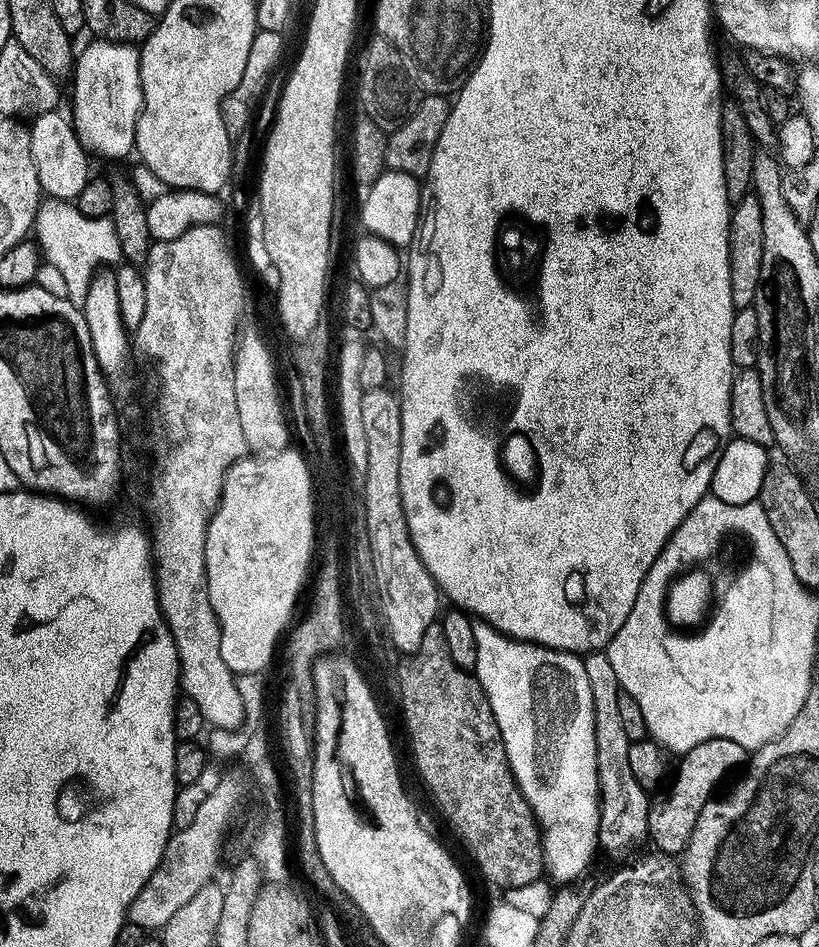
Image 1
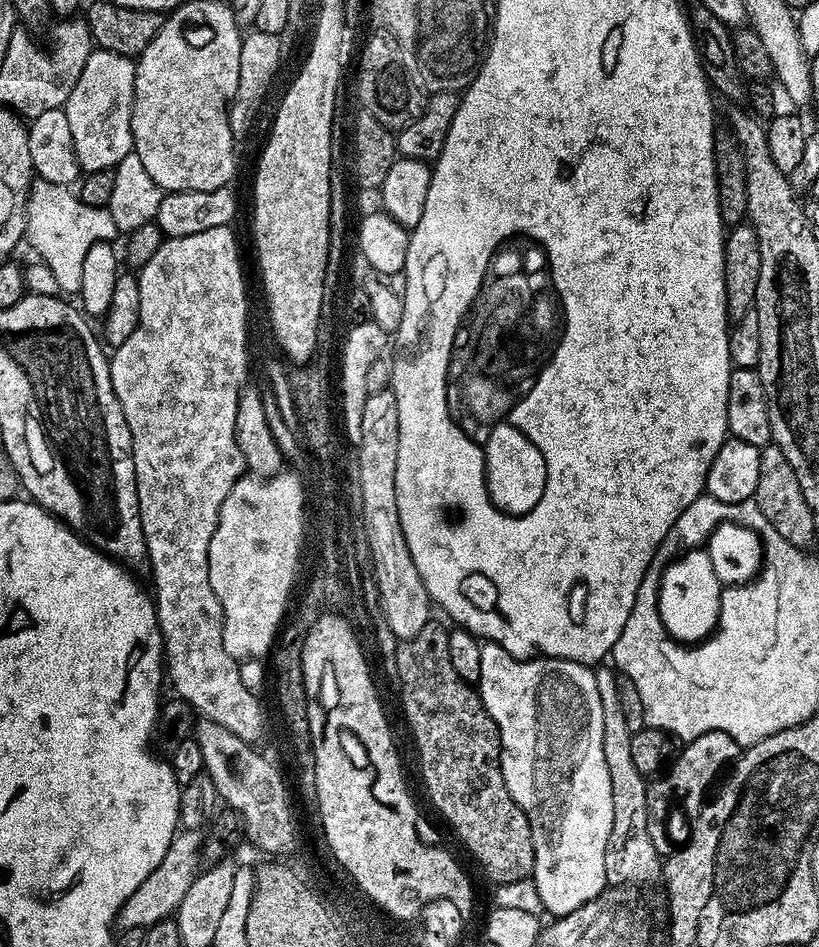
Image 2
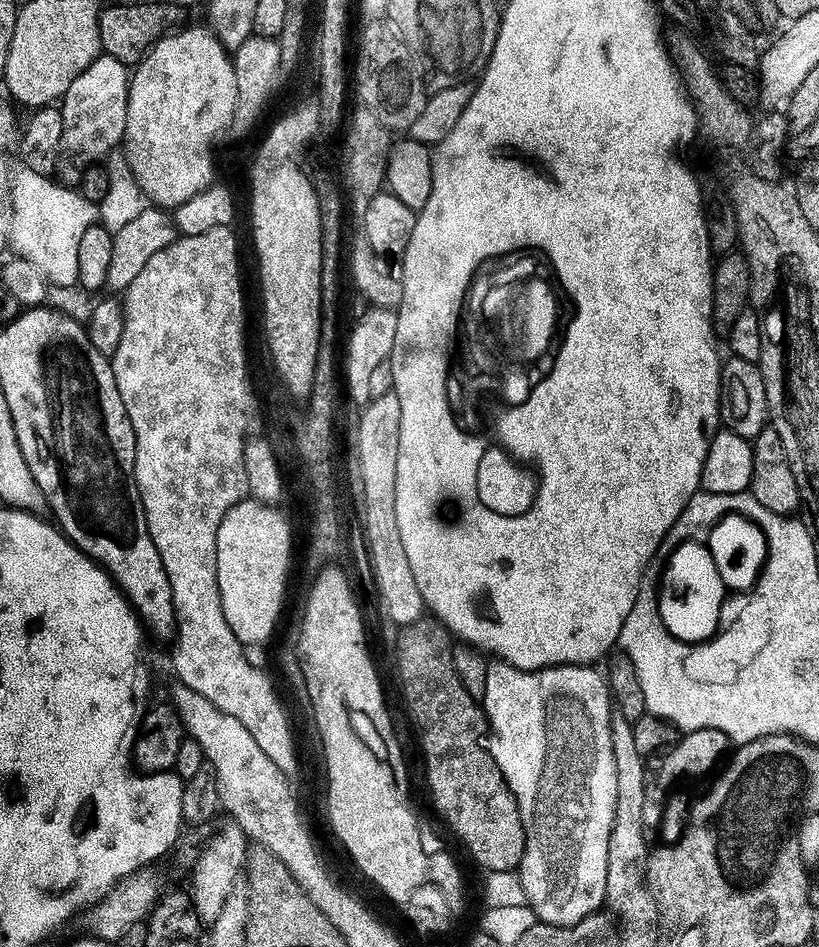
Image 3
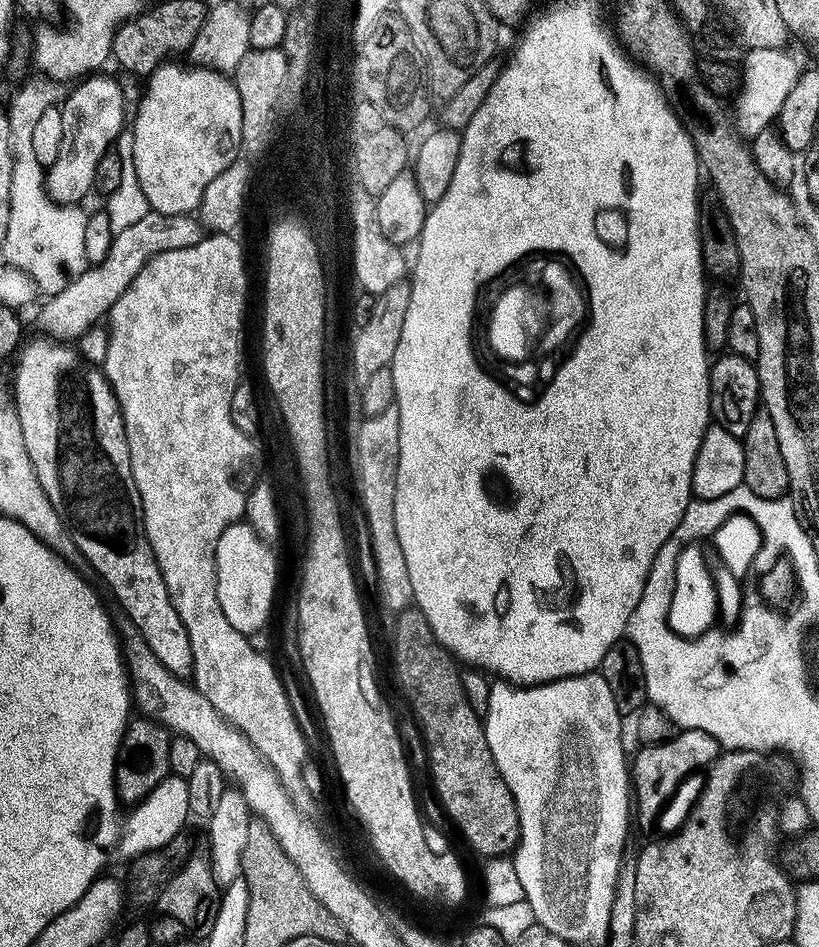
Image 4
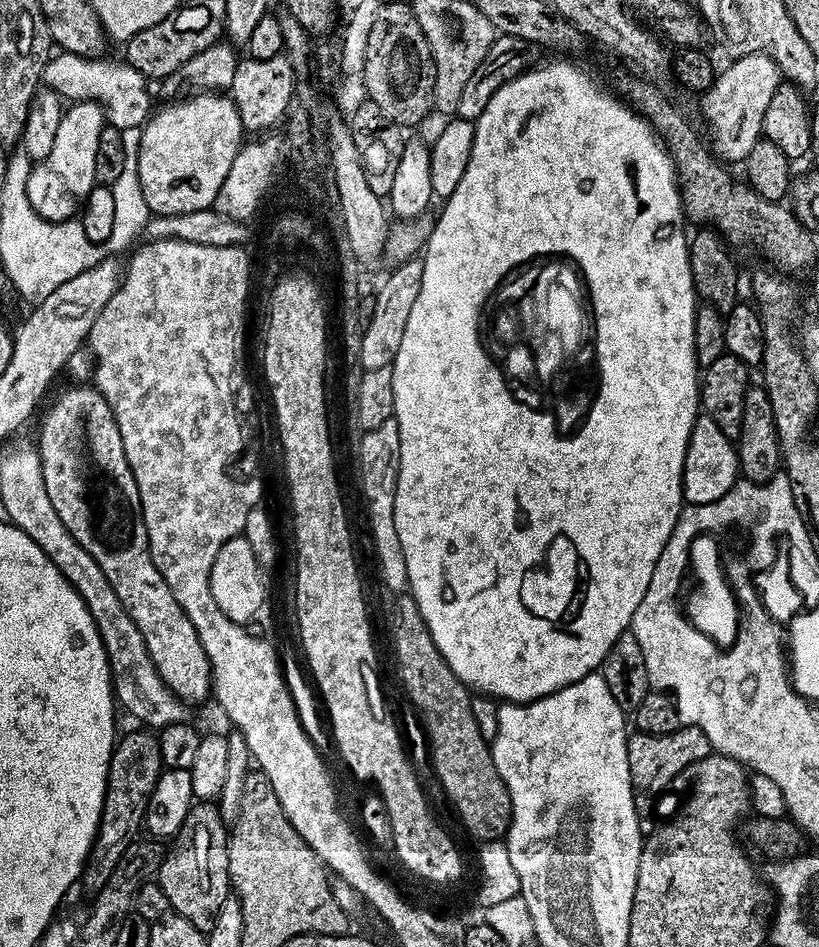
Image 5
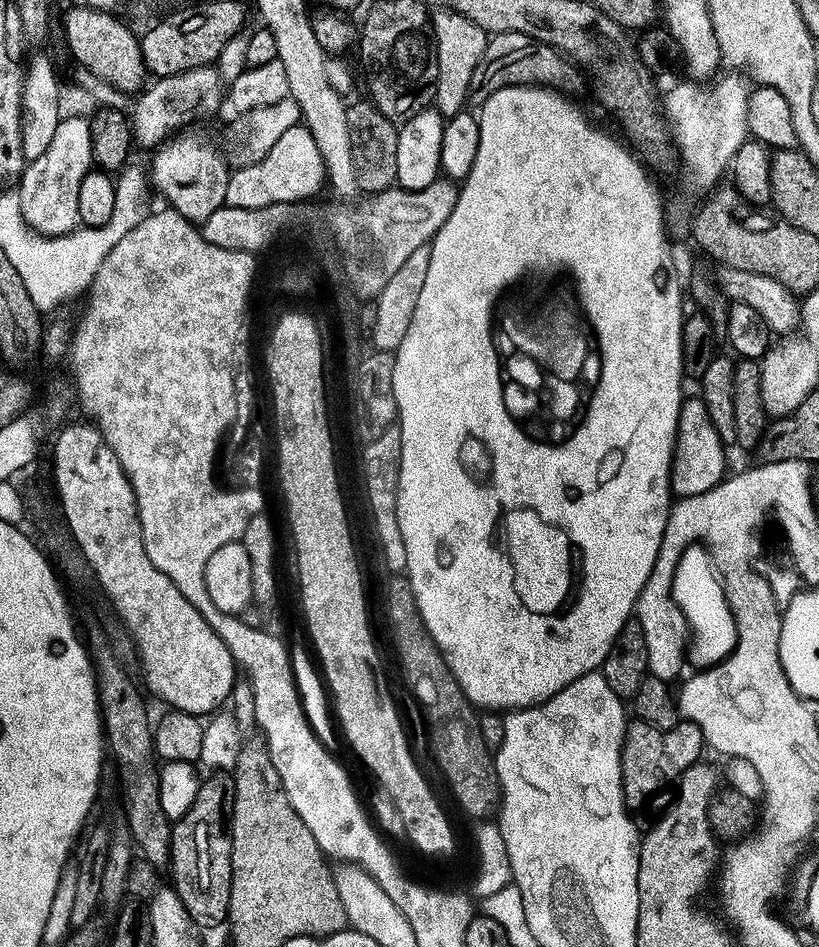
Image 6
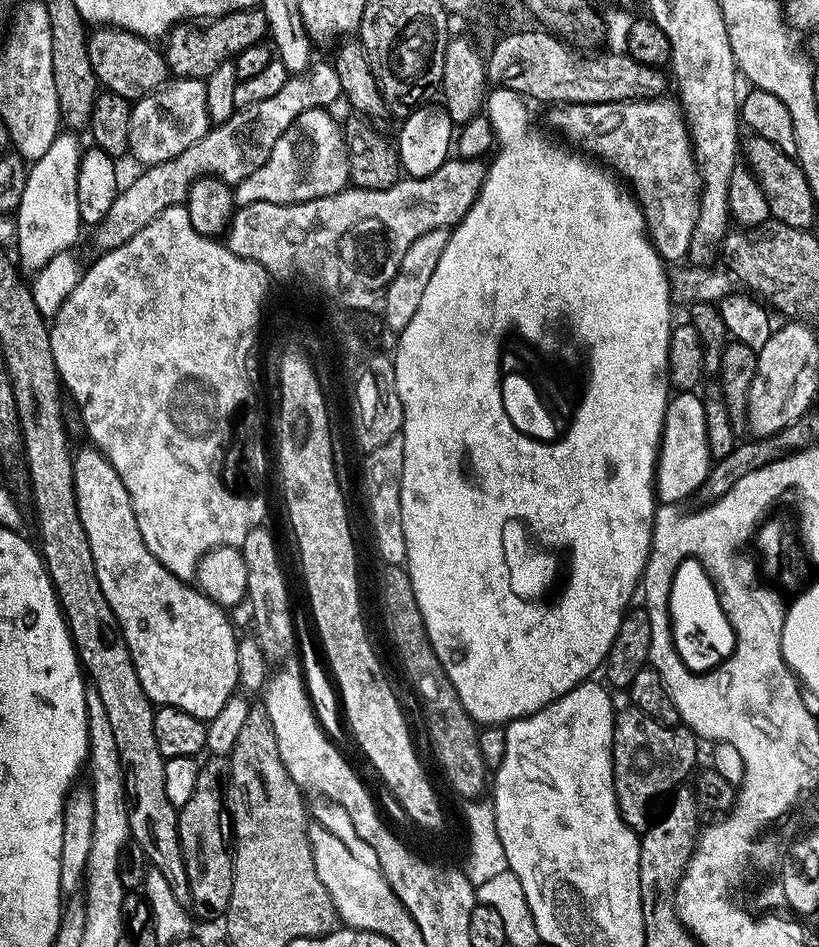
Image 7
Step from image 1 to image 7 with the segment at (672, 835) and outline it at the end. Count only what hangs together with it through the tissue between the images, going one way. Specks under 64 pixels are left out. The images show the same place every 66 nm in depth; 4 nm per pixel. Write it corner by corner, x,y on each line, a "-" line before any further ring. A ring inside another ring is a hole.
627,706
616,714
614,738
612,739
612,773
614,790
621,818
633,832
642,834
648,829
650,817
648,807
652,800
663,792
671,793
681,787
688,775
693,775
692,767
696,764
696,743
698,737
687,726
663,724
640,708

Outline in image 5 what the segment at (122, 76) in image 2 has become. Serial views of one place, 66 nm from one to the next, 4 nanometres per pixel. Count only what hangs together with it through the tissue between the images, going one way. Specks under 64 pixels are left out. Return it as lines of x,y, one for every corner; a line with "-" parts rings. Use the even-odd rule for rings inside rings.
84,100
69,106
60,117
53,149
33,165
28,178
27,194
32,207
38,215
52,222
73,219
80,203
95,188
98,138
106,126
106,112
98,102

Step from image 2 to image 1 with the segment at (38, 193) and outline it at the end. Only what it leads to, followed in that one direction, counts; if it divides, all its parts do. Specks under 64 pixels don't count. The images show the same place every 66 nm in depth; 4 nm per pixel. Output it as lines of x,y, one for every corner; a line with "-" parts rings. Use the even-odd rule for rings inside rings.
45,199
37,209
33,233
41,255
64,276
69,284
68,299
79,308
85,304
89,282
99,266
114,266
123,259
112,218
90,218
71,201

